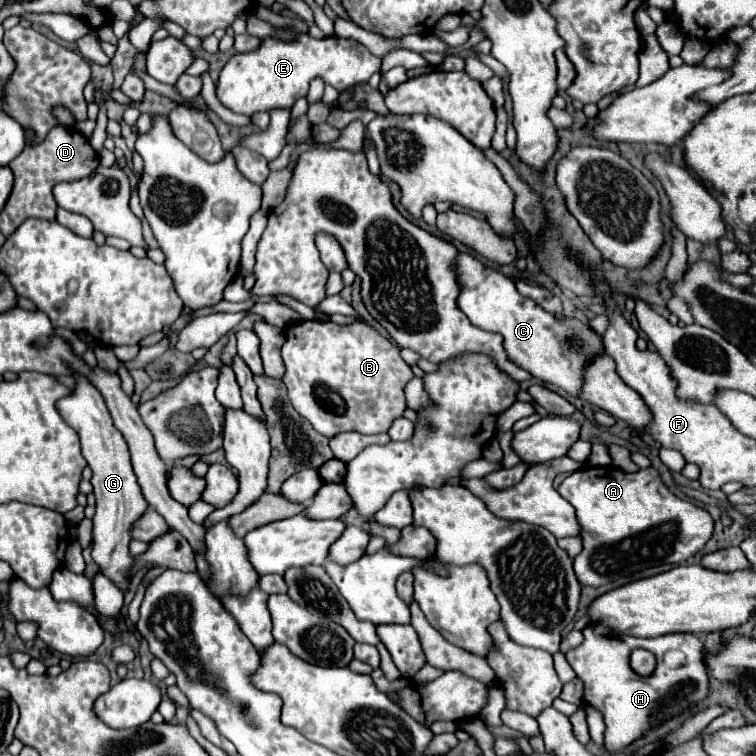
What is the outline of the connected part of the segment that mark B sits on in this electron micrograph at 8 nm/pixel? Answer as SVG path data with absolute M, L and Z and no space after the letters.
M301 321L289 325L285 329L287 341L281 349L285 361L285 375L283 383L287 385L287 395L293 409L305 417L315 431L325 437L335 437L345 431L357 431L363 435L377 435L387 433L391 421L403 417L407 409L405 399L405 385L411 381L413 371L399 355L399 347L391 343L387 337L379 335L367 323L349 323L337 325L333 321L319 323L319 321Z

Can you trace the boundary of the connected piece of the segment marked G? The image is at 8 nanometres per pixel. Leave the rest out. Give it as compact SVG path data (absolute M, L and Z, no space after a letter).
M73 373L75 387L71 389L69 395L61 397L57 401L57 411L61 417L77 431L83 447L83 457L89 463L93 477L93 495L97 499L97 513L93 517L93 559L99 565L99 571L105 573L121 591L127 591L127 571L133 565L133 559L129 555L129 529L131 525L145 513L149 507L137 477L131 469L131 457L127 453L127 443L123 441L123 435L119 429L115 429L111 413L97 391L97 387L83 375L83 373Z

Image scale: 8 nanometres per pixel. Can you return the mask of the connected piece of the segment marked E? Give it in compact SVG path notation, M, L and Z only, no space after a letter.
M257 7L253 11L255 17L271 23L273 27L277 29L293 29L293 39L291 41L285 41L285 39L279 39L279 37L265 37L259 45L259 49L251 51L251 53L235 53L227 65L221 69L221 75L219 75L219 83L217 83L217 99L229 107L231 111L235 113L241 113L241 115L247 115L251 117L253 113L257 111L269 111L273 107L293 107L293 103L307 95L309 91L309 83L313 77L323 77L323 81L327 85L333 85L337 91L345 91L347 87L353 87L361 81L369 81L369 77L373 73L381 73L381 61L379 57L375 57L363 43L354 41L351 39L343 39L336 37L330 37L330 39L313 39L307 31L307 25L305 21L301 19L291 19L291 17L283 17L283 15L277 15L273 13L271 9L267 7Z

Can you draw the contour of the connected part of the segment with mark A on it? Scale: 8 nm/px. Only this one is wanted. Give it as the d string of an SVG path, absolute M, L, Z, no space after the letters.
M583 467L571 473L557 489L561 497L565 497L577 511L579 523L583 525L583 551L575 557L575 575L581 585L605 585L613 579L627 577L629 573L661 565L661 563L683 563L689 557L693 557L697 551L705 547L705 543L711 539L713 533L713 519L705 509L695 507L689 501L679 499L673 495L663 481L659 479L659 473L649 469L639 469L637 473L625 473L617 467Z

